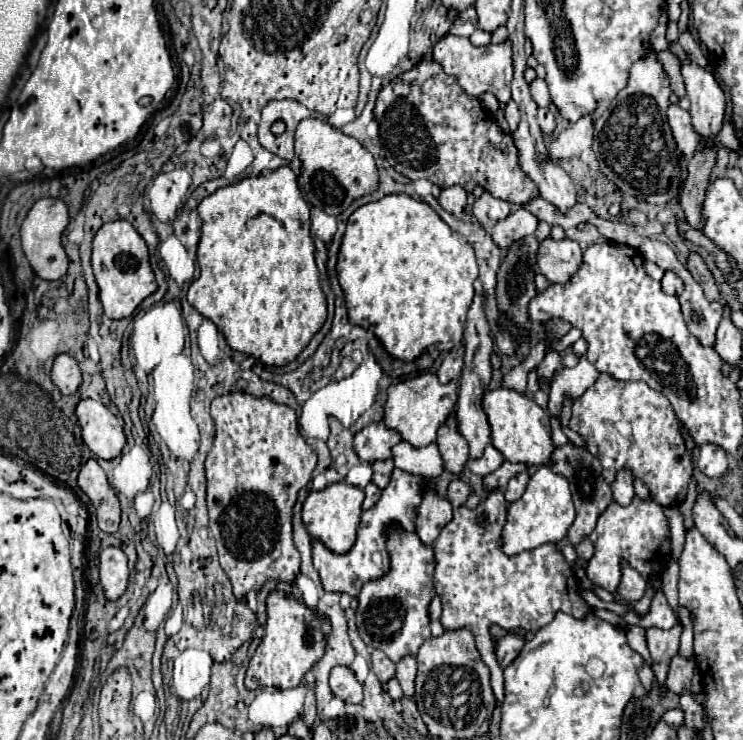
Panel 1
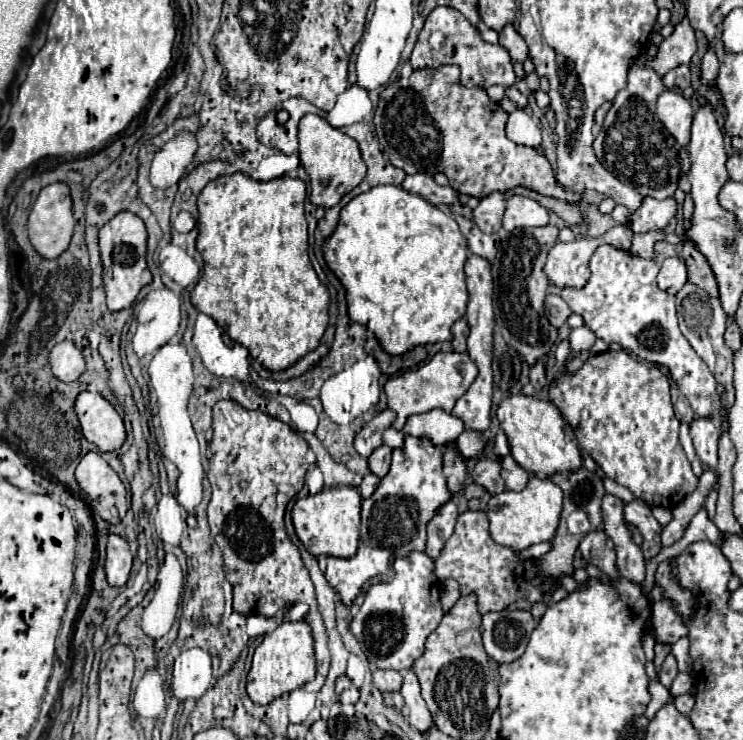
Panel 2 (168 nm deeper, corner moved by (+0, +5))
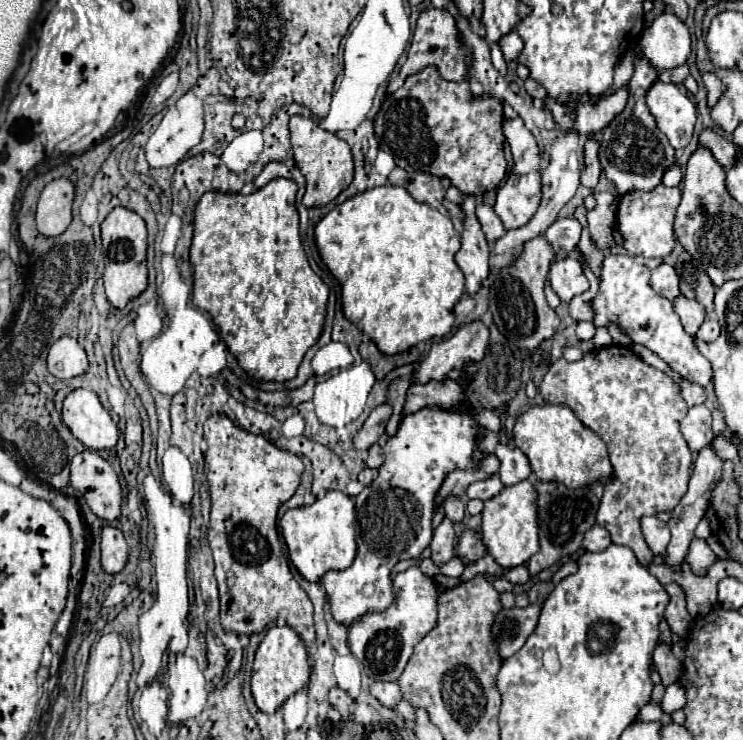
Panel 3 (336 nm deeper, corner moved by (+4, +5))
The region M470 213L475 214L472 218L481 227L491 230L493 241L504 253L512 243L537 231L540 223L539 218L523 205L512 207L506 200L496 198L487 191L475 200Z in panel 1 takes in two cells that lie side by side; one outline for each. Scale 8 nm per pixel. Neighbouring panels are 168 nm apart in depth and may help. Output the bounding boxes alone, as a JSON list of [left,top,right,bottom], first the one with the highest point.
[[470,191,512,229],[490,205,540,253]]

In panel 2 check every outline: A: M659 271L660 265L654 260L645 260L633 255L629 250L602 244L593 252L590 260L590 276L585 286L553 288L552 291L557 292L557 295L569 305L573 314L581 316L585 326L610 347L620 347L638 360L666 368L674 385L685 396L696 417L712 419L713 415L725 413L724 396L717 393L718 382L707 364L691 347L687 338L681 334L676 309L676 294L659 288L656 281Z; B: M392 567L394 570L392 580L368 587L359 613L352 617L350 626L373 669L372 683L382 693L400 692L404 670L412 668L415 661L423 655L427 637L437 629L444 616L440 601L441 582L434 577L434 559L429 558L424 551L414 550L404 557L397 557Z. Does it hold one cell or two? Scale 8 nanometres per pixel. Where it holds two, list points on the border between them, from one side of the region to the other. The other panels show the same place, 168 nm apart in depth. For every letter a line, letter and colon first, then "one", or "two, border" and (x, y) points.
A: one
B: two, border (373, 669), (375, 667), (393, 668), (402, 673)

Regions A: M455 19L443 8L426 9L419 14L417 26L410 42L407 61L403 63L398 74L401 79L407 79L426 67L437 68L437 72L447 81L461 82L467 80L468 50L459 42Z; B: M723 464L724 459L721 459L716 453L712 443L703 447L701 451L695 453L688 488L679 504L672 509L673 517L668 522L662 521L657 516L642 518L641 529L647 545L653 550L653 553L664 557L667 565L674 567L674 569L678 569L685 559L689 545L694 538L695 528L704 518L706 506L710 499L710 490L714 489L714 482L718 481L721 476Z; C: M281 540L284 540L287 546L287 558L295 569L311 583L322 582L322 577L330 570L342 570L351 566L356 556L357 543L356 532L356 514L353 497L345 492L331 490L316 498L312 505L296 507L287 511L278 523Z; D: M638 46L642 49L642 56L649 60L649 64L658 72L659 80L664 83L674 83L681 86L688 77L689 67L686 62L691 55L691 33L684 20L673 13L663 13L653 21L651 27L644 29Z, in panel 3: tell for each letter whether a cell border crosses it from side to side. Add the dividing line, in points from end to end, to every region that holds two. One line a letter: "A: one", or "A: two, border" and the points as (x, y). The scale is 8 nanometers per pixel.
A: one
B: two, border (668, 522), (669, 540), (666, 544), (664, 557)
C: one
D: two, border (685, 64), (666, 68), (658, 72)

